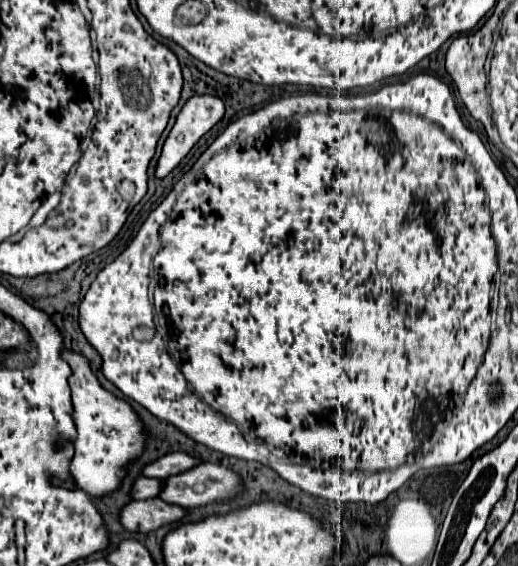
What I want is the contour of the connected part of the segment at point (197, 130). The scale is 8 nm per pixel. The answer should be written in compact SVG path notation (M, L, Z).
M193 95L177 115L171 133L165 139L155 175L169 175L191 147L217 123L225 113L225 103L215 95Z

